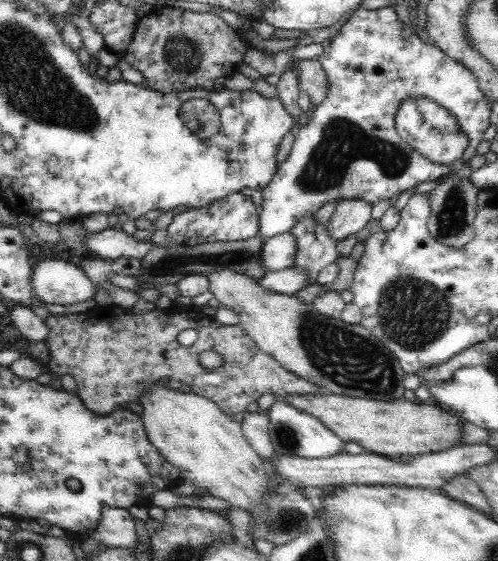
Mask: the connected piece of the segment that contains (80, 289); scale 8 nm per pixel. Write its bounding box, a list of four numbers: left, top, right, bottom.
[31,257,98,306]

